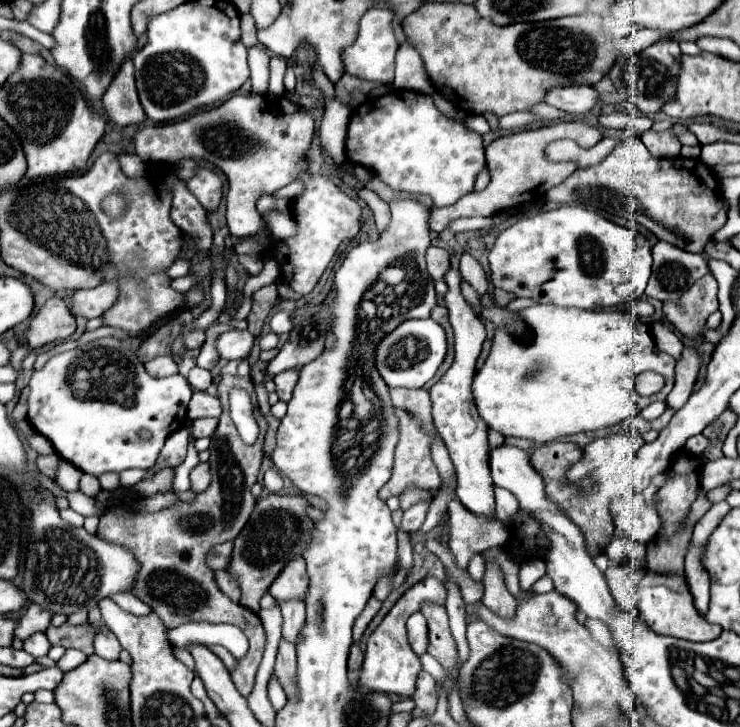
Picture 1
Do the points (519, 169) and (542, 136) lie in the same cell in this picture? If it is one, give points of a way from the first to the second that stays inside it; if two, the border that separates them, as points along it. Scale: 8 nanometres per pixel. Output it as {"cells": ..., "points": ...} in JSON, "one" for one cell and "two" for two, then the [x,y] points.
{"cells":"one","points":[[524,152]]}

